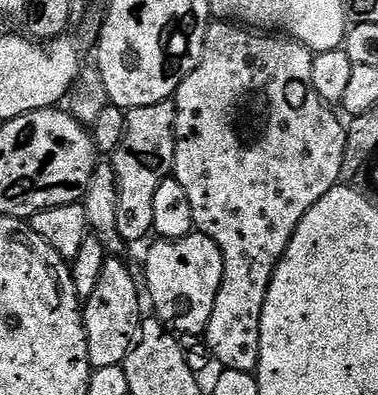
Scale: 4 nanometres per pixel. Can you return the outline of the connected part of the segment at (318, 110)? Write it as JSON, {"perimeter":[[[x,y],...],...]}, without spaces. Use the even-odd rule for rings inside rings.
{"perimeter":[[[216,20],[209,25],[206,32],[206,40],[204,41],[204,51],[202,52],[202,60],[198,64],[198,68],[194,68],[194,72],[190,72],[182,80],[182,84],[176,89],[174,95],[174,101],[176,104],[176,151],[174,152],[174,164],[172,165],[172,174],[178,180],[178,184],[182,184],[182,188],[186,188],[186,200],[190,200],[190,212],[194,212],[194,227],[199,233],[210,236],[210,240],[214,240],[214,244],[218,244],[218,248],[222,252],[224,257],[224,279],[220,285],[220,291],[218,296],[214,300],[214,312],[210,312],[210,324],[205,328],[202,335],[203,341],[208,341],[208,350],[217,358],[221,363],[219,364],[226,370],[237,370],[238,372],[246,372],[247,374],[253,373],[260,359],[260,325],[262,324],[262,308],[266,304],[266,298],[268,296],[268,289],[272,284],[272,277],[276,272],[276,265],[282,260],[282,256],[286,252],[286,248],[290,244],[290,240],[294,236],[294,232],[298,228],[298,224],[302,220],[302,216],[306,216],[306,212],[310,212],[310,208],[314,204],[318,204],[318,200],[322,200],[322,196],[326,196],[326,192],[330,192],[340,182],[340,173],[342,172],[342,160],[344,159],[344,149],[346,148],[346,140],[348,139],[348,131],[345,123],[339,122],[336,119],[336,114],[329,103],[324,102],[318,96],[318,92],[314,92],[314,72],[312,71],[312,59],[314,55],[311,50],[307,50],[305,46],[300,42],[295,42],[293,38],[287,36],[269,36],[264,32],[253,32],[251,29],[245,28],[240,24],[233,24],[231,22],[225,22],[223,20]],[[261,94],[264,97],[264,102],[268,105],[268,119],[264,122],[264,131],[260,134],[260,139],[257,142],[244,142],[244,138],[240,135],[240,130],[236,127],[236,121],[240,118],[240,106],[247,104],[251,98],[256,98]]]}

